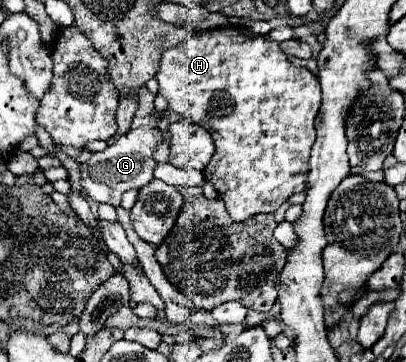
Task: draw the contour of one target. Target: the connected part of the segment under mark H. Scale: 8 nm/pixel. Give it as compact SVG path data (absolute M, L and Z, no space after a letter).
M219 27L219 29L209 29L203 33L195 33L191 35L187 41L167 49L161 57L161 65L157 71L157 81L159 81L159 95L163 95L169 103L169 109L181 113L183 117L191 119L197 125L203 125L215 143L215 155L209 161L209 165L203 169L203 175L209 183L213 183L213 187L219 193L219 199L225 203L229 215L233 217L233 221L245 221L255 213L273 213L289 195L299 193L305 189L305 173L307 173L307 161L309 161L309 151L311 145L315 141L315 127L313 121L317 117L319 111L319 103L321 103L321 87L317 77L307 69L307 67L297 67L293 65L287 55L281 51L279 43L273 41L269 35L255 35L255 33L245 33L241 35L237 41L229 41L229 27Z

